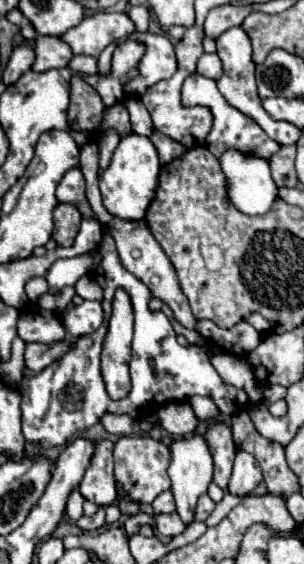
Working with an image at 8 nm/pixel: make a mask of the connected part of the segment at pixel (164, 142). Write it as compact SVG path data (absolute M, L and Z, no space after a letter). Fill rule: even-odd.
M153 131L153 135L149 139L151 139L151 143L157 149L157 155L159 155L159 163L161 165L167 165L173 159L179 159L187 151L187 147L183 143L175 141L175 139L167 137L167 135L161 135L159 131Z

